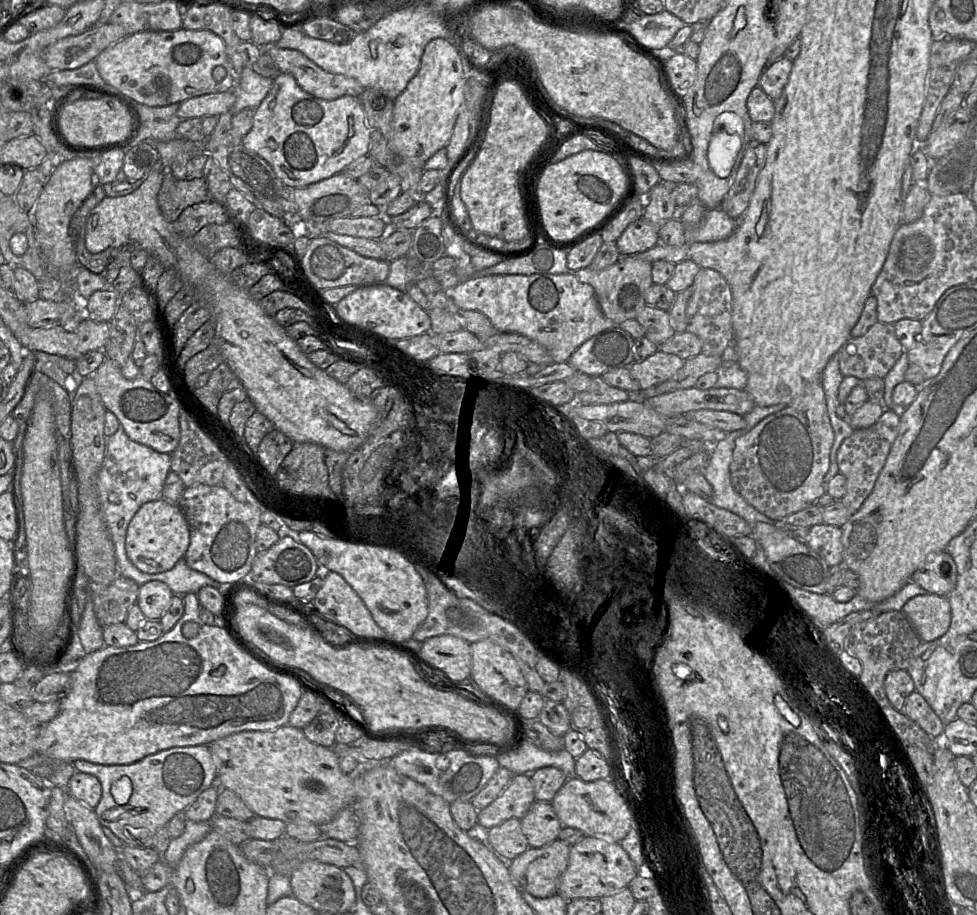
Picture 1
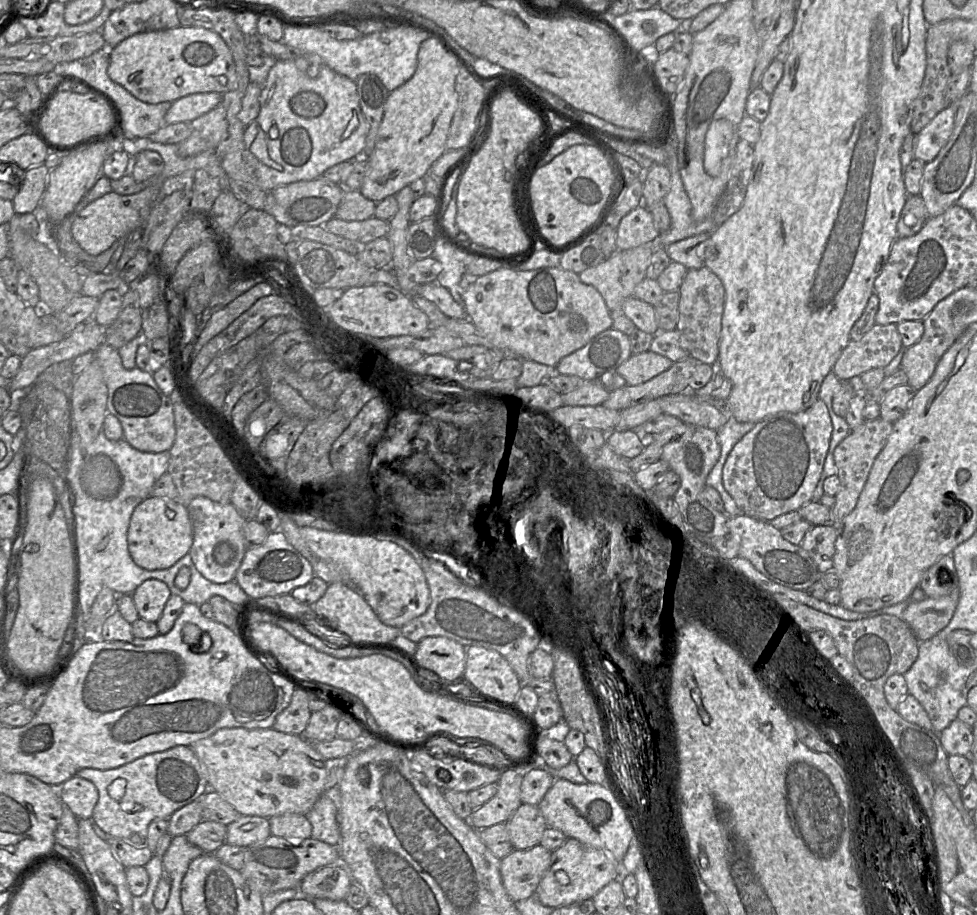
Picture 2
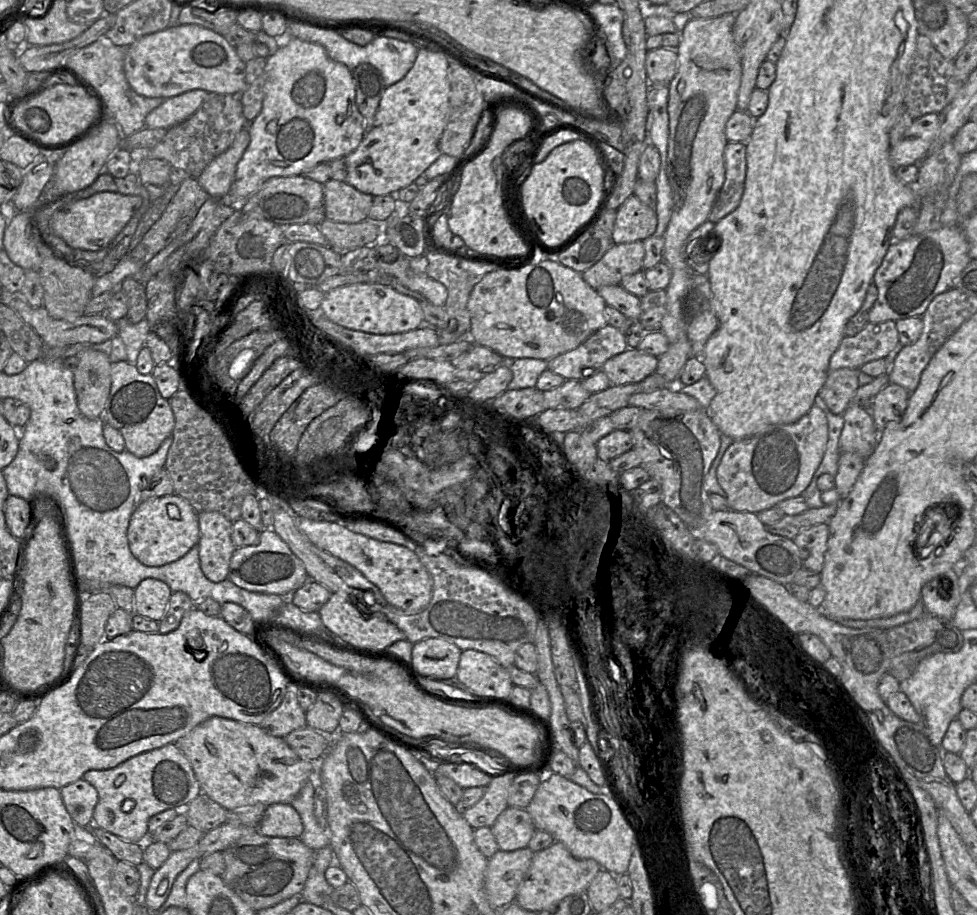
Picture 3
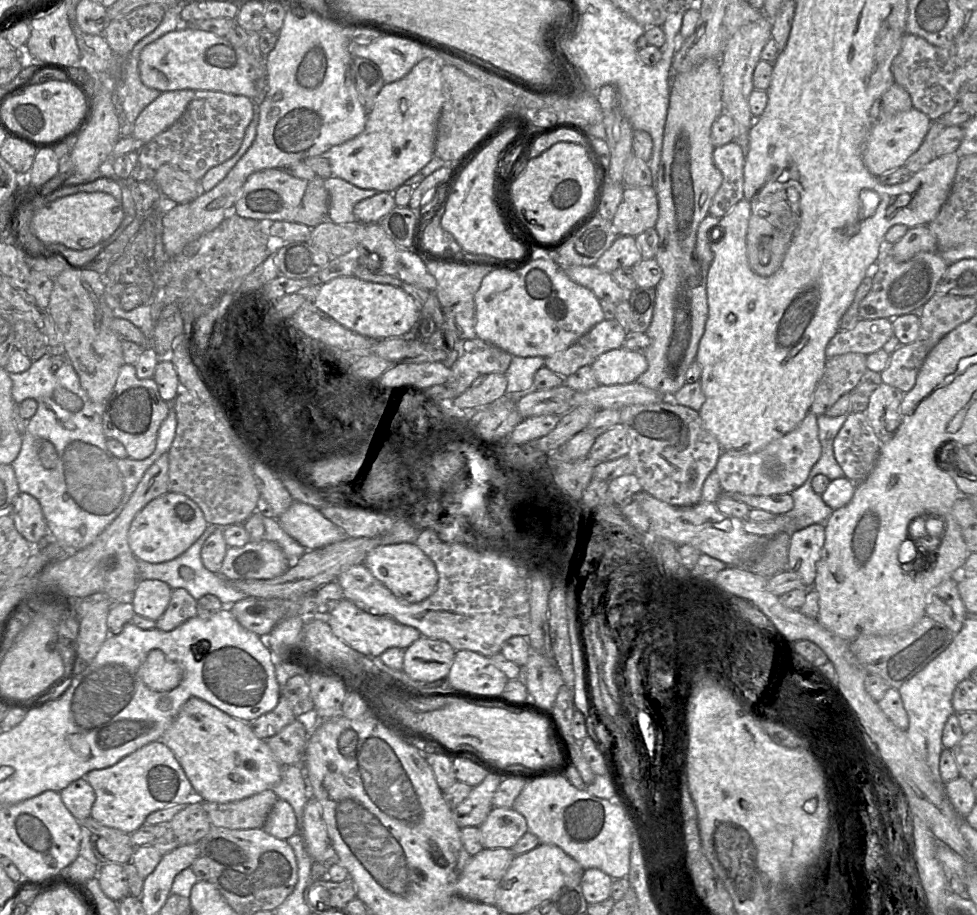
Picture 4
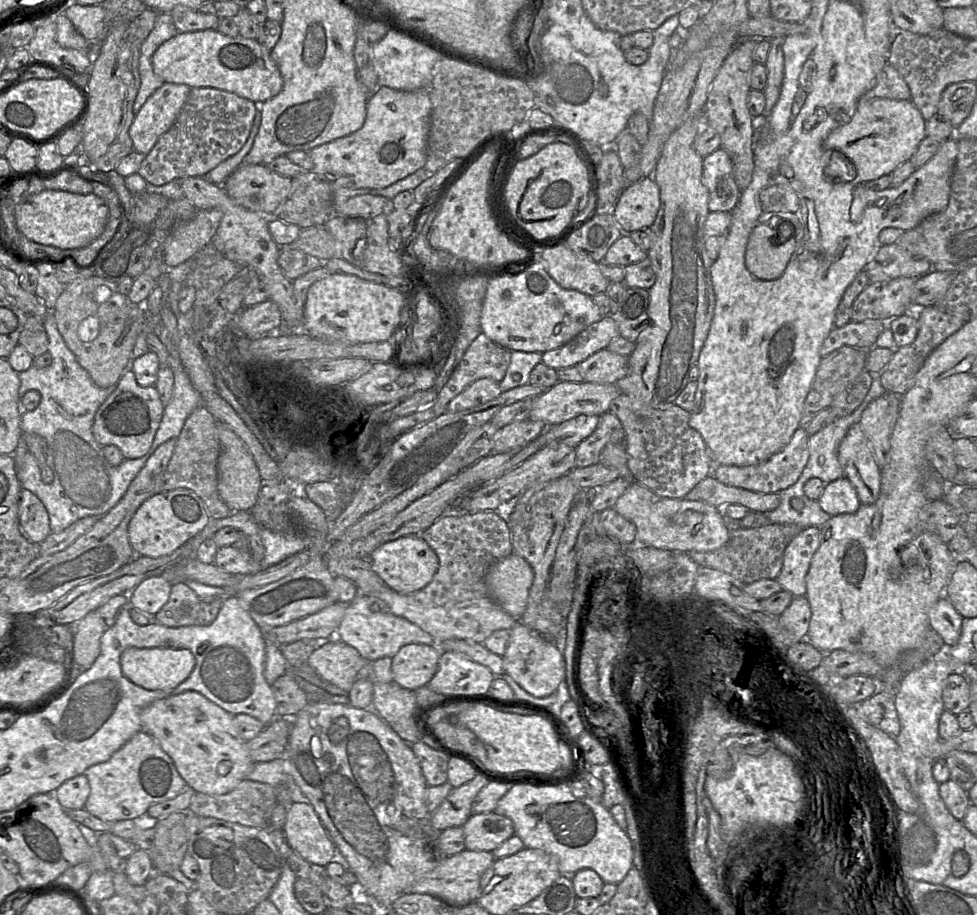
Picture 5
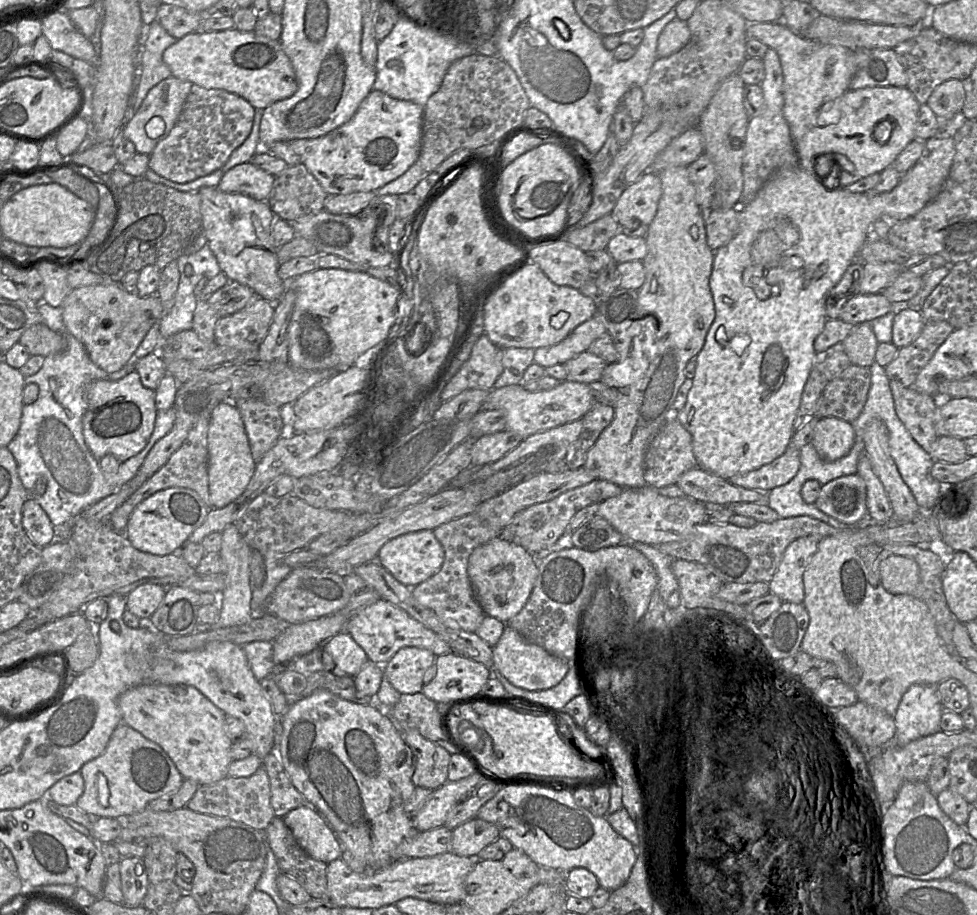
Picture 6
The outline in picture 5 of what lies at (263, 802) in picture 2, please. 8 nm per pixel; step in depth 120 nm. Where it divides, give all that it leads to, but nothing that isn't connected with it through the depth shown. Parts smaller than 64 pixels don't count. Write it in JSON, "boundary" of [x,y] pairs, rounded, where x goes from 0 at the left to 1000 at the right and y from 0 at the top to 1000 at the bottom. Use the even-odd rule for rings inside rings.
{"boundary":[[[190,755],[161,765],[143,780],[145,798],[155,803],[177,831],[181,843],[201,866],[228,869],[253,851],[259,832],[244,799],[241,781],[207,758]]]}

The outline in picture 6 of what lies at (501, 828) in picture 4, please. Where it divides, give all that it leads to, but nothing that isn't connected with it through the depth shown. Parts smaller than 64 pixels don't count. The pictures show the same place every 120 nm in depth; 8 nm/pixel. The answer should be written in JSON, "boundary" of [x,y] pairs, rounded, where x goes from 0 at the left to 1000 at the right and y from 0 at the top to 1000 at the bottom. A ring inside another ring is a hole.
{"boundary":[[[483,894],[463,907],[462,929],[470,936],[487,938],[488,933],[512,914],[510,903]]]}

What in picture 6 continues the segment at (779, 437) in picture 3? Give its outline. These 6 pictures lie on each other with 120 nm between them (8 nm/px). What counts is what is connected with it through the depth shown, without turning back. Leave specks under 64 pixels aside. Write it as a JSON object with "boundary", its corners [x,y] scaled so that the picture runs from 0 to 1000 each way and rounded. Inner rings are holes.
{"boundary":[[[807,487],[805,493],[773,514],[746,522],[746,527],[764,534],[787,538],[810,526],[819,511],[819,492]]]}

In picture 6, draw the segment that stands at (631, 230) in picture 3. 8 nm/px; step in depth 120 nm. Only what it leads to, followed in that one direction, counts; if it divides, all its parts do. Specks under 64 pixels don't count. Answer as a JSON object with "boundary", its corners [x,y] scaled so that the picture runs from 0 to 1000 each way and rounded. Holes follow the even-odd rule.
{"boundary":[[[664,186],[640,207],[624,234],[635,248],[649,240],[664,248],[671,236],[677,214],[675,190]]]}

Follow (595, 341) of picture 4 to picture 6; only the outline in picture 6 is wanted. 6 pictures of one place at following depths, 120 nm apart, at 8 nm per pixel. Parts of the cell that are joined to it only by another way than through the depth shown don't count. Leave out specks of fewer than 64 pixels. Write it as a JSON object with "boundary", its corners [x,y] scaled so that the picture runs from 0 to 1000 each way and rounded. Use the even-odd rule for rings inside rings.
{"boundary":[[[607,345],[590,357],[574,374],[566,378],[548,381],[547,397],[557,402],[577,398],[594,386],[601,384],[604,377],[620,363],[620,357],[613,350],[613,346]]]}

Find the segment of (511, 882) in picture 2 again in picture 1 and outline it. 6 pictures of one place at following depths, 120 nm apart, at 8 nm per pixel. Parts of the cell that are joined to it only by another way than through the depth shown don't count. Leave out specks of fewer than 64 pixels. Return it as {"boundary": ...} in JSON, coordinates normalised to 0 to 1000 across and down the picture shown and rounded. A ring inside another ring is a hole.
{"boundary":[[[569,917],[554,927],[541,927],[521,941],[520,952],[526,967],[549,981],[568,978],[571,961],[581,946],[583,926]]]}

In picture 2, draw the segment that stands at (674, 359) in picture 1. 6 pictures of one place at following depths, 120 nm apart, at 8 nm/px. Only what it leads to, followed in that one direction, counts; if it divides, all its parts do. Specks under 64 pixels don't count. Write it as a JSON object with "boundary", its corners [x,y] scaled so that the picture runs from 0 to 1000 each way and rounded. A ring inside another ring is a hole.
{"boundary":[[[664,383],[648,387],[629,405],[640,414],[642,421],[651,422],[671,412],[688,399],[685,391]]]}

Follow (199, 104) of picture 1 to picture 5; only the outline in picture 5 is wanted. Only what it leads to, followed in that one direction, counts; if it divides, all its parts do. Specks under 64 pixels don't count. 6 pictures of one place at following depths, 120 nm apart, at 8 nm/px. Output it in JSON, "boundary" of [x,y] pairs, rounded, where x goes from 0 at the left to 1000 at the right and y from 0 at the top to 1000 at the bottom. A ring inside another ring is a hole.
{"boundary":[[[168,90],[146,114],[132,141],[132,149],[136,155],[136,163],[150,169],[160,157],[164,149],[171,144],[188,116],[195,95],[190,92]]]}

